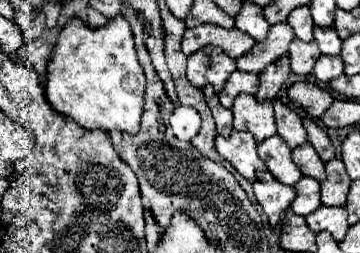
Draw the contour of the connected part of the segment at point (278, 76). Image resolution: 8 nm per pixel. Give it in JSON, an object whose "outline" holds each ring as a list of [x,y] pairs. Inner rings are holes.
{"outline":[[[284,54],[278,62],[270,64],[266,70],[260,72],[260,90],[256,92],[256,98],[260,102],[274,100],[280,88],[284,86],[288,74],[290,74],[290,60],[288,60],[288,54]]]}

